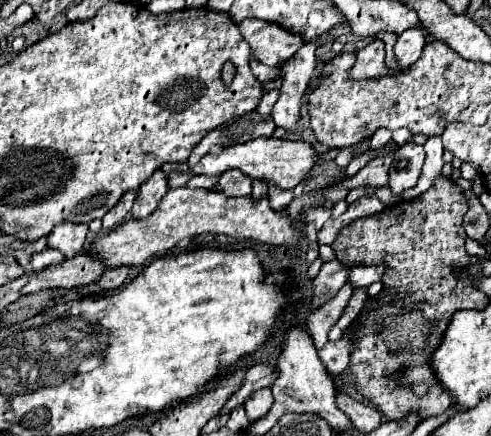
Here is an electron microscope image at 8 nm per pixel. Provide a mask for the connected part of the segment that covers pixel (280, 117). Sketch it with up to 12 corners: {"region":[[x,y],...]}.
{"region":[[315,42],[281,66],[275,126],[293,132],[317,68]]}

